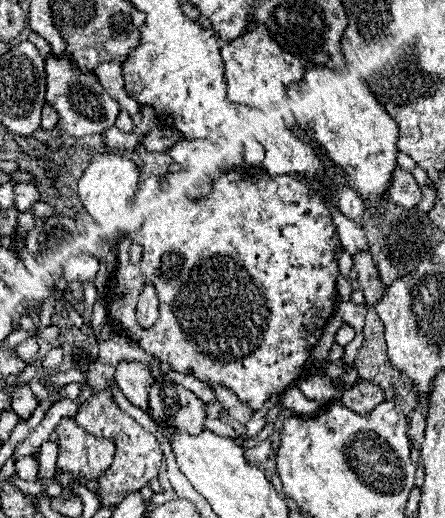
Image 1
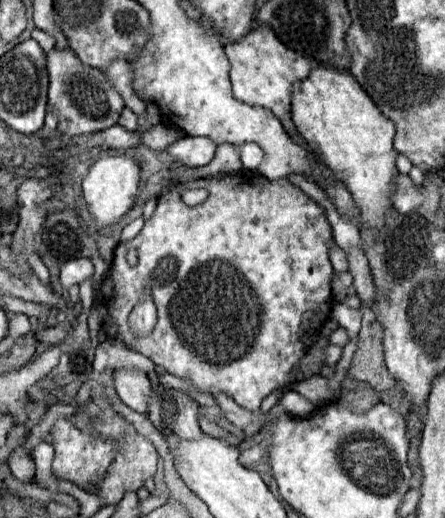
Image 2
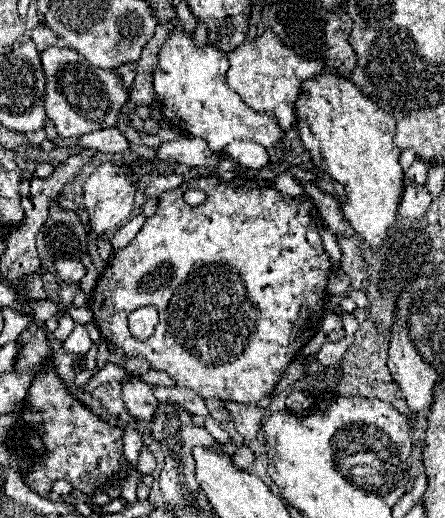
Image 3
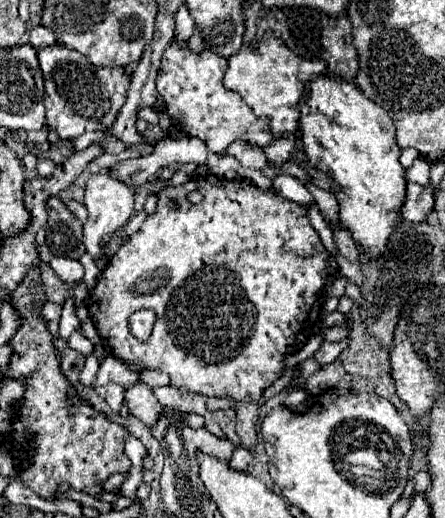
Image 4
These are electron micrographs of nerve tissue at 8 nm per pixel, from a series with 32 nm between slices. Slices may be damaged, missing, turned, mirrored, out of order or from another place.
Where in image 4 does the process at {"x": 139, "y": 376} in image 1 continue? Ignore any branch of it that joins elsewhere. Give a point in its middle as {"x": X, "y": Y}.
{"x": 139, "y": 396}

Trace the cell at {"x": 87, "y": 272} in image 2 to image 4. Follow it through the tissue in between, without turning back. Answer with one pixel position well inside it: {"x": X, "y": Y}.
{"x": 68, "y": 271}

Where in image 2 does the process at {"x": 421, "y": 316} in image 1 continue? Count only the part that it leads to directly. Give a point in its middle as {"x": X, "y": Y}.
{"x": 427, "y": 317}

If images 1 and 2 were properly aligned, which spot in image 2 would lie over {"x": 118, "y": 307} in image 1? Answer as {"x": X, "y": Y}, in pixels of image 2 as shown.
{"x": 115, "y": 310}

